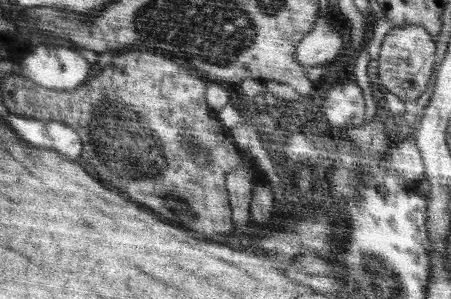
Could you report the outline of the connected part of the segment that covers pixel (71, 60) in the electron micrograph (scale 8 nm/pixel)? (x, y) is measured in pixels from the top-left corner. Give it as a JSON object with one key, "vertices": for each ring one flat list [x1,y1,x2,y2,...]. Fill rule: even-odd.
{"vertices":[[42,45,34,47,34,51,25,59,28,67,26,80,41,87,58,91,76,91,76,87,84,81,88,81,90,65,82,55,79,48,73,47,45,47]]}

